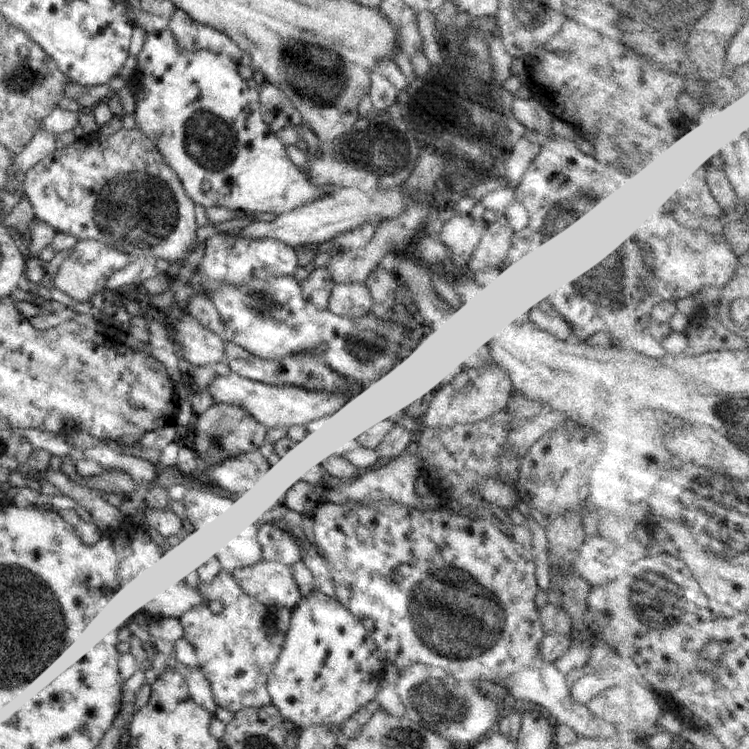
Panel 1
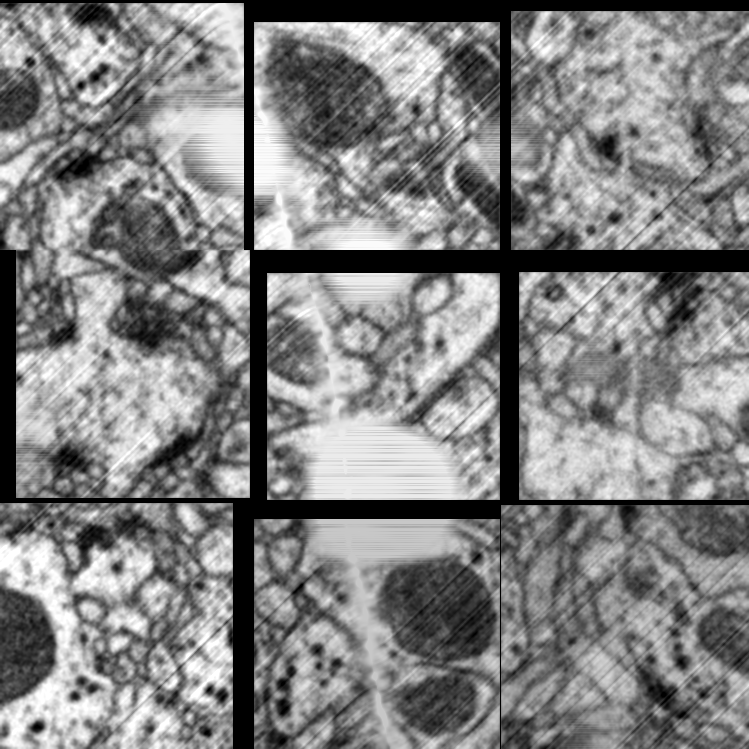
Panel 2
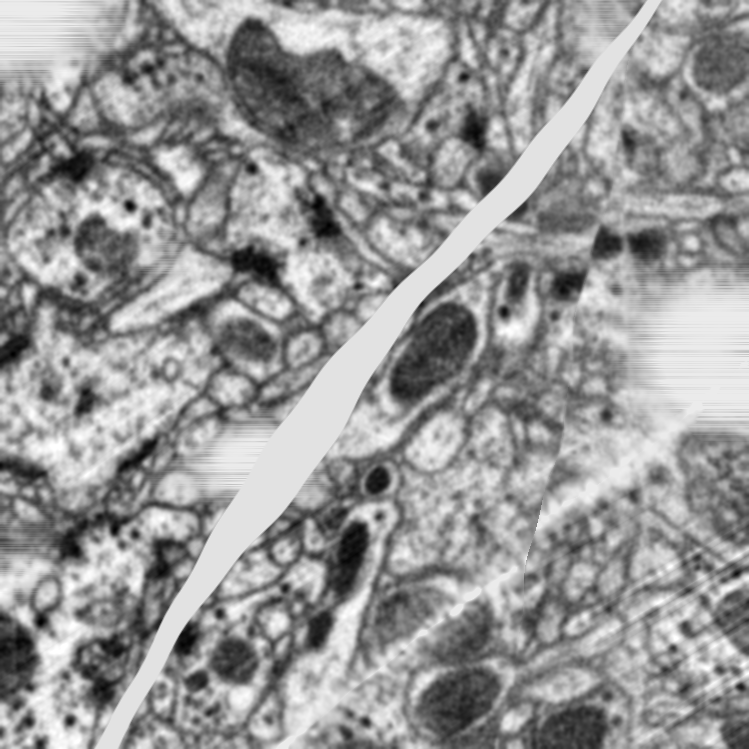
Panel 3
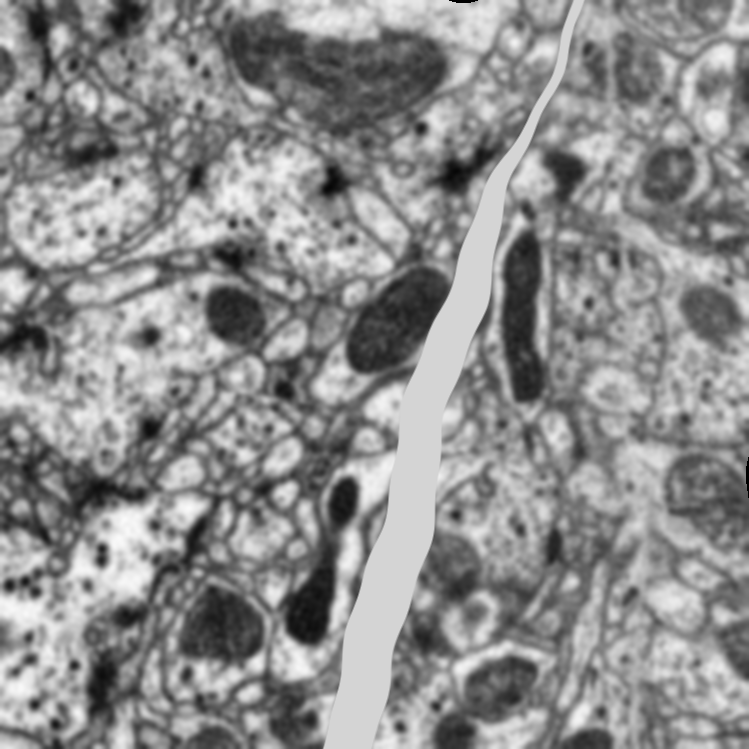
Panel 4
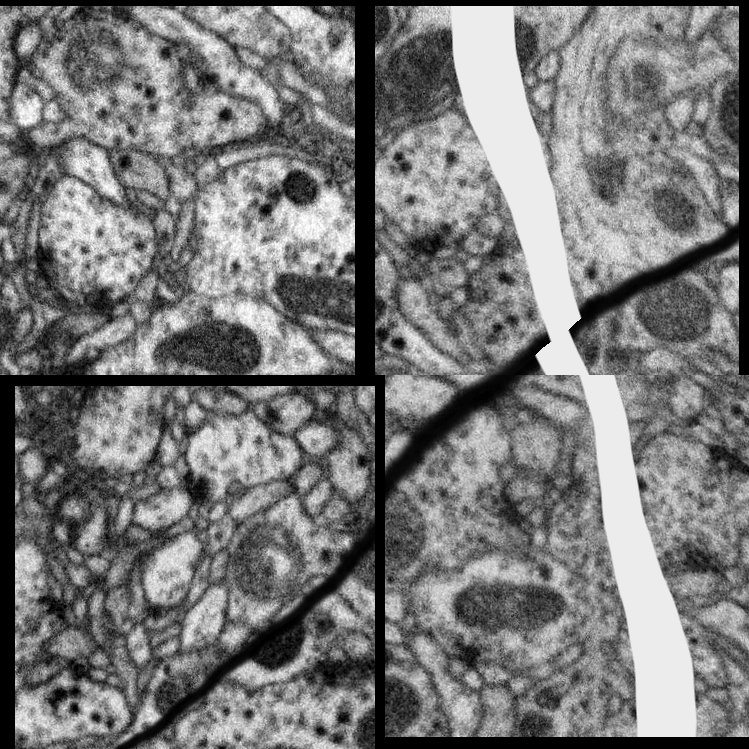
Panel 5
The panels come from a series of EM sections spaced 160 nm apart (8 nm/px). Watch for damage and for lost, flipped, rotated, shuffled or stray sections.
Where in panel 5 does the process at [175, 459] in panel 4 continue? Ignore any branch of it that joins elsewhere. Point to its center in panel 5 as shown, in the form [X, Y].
[164, 509]

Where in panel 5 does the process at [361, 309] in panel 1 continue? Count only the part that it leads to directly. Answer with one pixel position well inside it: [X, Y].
[284, 414]

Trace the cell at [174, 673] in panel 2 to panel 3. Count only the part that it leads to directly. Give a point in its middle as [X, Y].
[163, 684]

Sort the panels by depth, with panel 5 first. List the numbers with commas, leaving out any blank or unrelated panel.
5, 4, 3, 2, 1

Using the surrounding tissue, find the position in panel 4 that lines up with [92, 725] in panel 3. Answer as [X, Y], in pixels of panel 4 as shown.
[106, 702]

